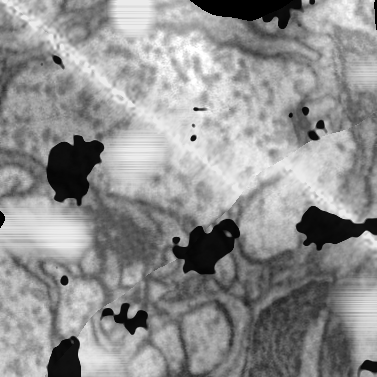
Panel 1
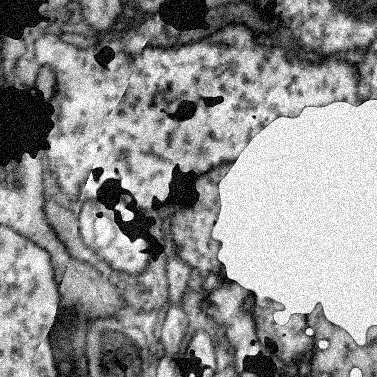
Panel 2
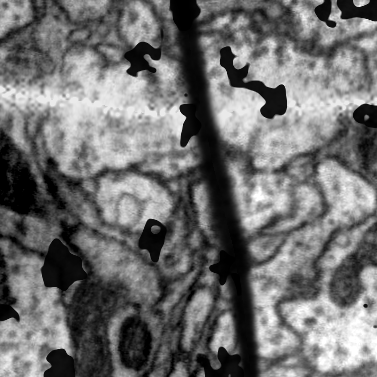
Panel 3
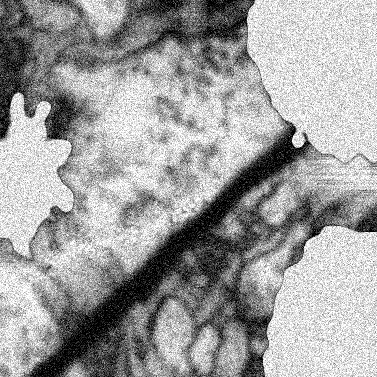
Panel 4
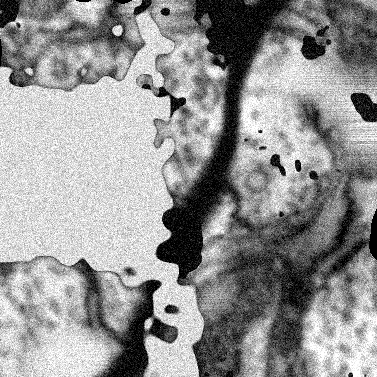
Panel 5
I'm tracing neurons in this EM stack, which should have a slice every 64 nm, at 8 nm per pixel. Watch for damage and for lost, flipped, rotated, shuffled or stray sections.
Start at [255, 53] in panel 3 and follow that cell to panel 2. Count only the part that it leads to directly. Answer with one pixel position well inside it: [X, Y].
[142, 132]

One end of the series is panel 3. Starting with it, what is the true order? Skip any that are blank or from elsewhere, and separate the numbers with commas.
3, 2, 4, 1, 5

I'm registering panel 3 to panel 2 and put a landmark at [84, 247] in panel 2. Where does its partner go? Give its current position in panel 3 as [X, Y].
[106, 225]

